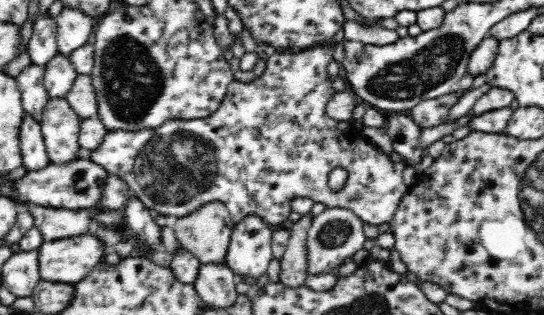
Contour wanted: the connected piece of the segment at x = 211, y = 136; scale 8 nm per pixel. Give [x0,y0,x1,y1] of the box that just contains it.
[91,44,409,226]

